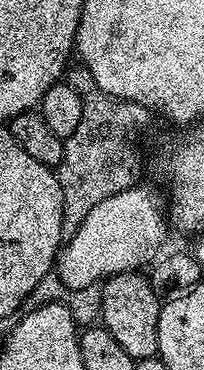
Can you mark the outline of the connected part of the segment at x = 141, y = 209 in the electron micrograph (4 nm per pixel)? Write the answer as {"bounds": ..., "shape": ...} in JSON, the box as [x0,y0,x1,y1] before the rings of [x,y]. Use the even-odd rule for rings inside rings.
{"bounds":[58,187,170,291],"shape":[[[126,187],[116,190],[113,195],[104,195],[97,199],[100,200],[85,213],[80,228],[73,233],[72,240],[70,235],[58,256],[60,279],[72,291],[84,291],[91,283],[99,284],[112,275],[121,275],[127,271],[139,272],[147,268],[161,254],[160,246],[163,245],[168,231],[170,232],[169,224],[166,222],[166,203],[164,207],[159,193],[152,187]]]}

